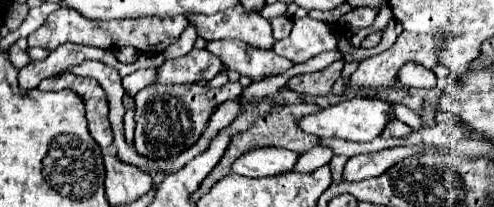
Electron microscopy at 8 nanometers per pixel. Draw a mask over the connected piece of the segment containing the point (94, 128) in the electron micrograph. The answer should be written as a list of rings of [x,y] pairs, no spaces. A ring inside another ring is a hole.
[[[63,72],[59,76],[47,78],[39,84],[39,90],[63,90],[71,88],[75,90],[85,104],[85,118],[89,126],[89,134],[93,134],[93,140],[101,146],[107,148],[113,142],[111,126],[109,126],[109,106],[107,106],[107,94],[105,90],[97,84],[93,78],[81,78],[73,76],[69,72]]]

